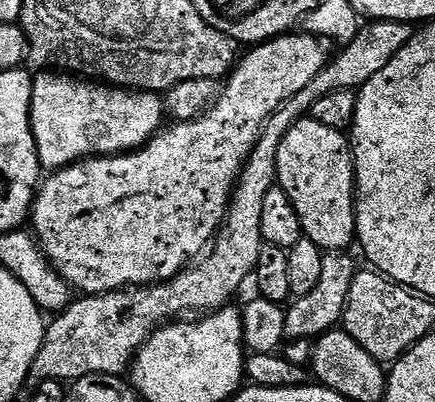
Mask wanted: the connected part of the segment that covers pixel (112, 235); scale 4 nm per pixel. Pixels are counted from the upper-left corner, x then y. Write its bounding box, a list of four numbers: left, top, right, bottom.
[30,31,330,295]

